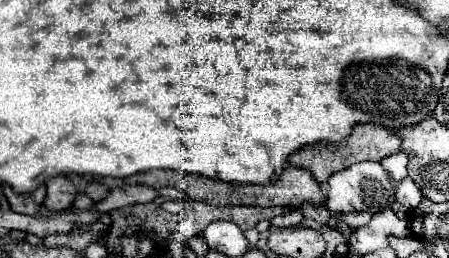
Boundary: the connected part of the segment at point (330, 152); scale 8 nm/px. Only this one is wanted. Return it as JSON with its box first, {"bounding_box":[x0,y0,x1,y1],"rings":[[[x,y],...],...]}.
{"bounding_box":[288,125,400,195],"rings":[[[356,125],[356,129],[352,131],[352,135],[346,141],[340,141],[338,145],[312,145],[312,147],[304,147],[298,153],[288,157],[288,163],[294,167],[302,167],[308,169],[312,173],[312,177],[318,181],[318,185],[322,187],[324,195],[328,195],[328,177],[334,175],[336,171],[342,171],[354,163],[360,161],[382,161],[388,155],[394,155],[400,151],[400,141],[398,135],[382,129],[378,125]]]}

